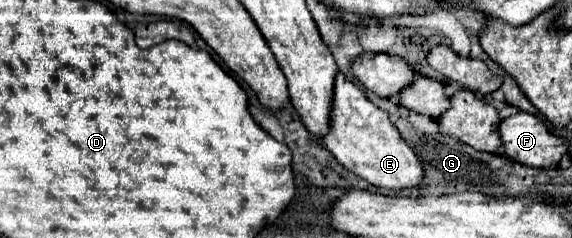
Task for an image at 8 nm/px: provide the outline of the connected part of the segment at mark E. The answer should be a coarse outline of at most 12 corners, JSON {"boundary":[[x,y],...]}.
{"boundary":[[342,72],[324,146],[400,192],[424,168],[388,114]]}

